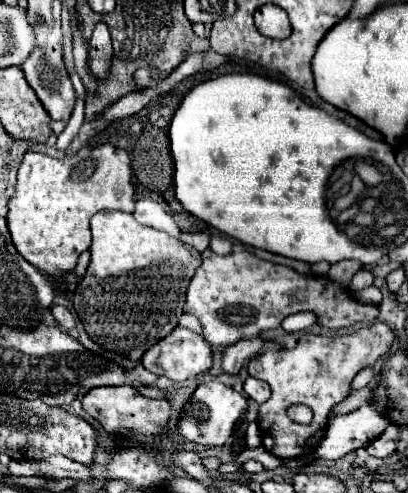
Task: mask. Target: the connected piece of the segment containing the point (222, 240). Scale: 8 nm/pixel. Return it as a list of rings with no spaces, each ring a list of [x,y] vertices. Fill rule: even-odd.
[[[210,236],[210,250],[216,254],[230,254],[232,252],[232,240],[228,236]]]

